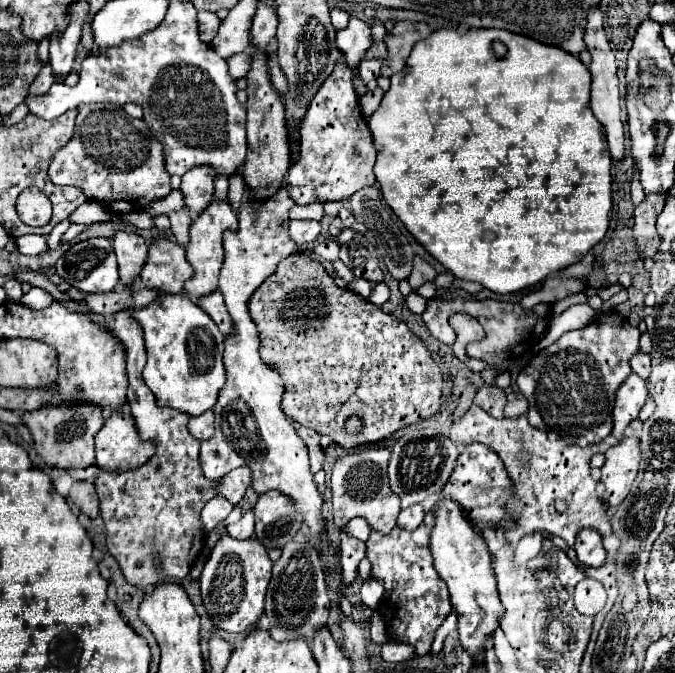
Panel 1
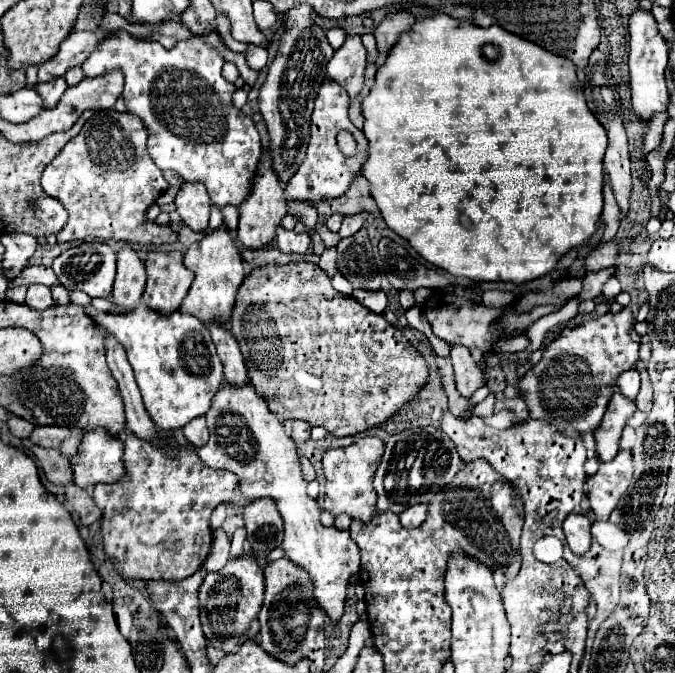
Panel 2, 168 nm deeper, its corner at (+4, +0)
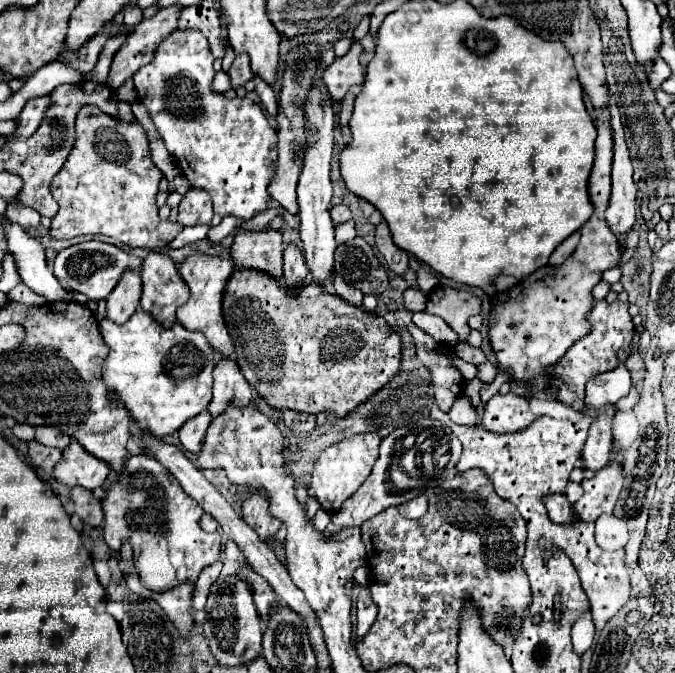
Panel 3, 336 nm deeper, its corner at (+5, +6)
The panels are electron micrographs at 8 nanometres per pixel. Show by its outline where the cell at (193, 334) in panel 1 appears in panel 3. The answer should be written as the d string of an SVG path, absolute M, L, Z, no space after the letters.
M140 308L126 324L114 324L104 318L100 322L100 334L104 344L110 348L102 368L104 384L110 398L124 404L142 432L154 438L168 436L186 420L208 408L212 400L216 354L204 334L190 332L180 324L164 328Z

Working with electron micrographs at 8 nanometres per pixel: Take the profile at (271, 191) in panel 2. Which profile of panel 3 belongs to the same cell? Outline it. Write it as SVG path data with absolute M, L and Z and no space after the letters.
M276 230L238 232L230 248L236 268L262 270L282 282L282 234Z

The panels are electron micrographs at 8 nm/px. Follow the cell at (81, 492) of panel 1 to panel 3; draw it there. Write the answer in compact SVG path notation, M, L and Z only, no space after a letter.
M80 486L72 488L72 502L76 508L76 514L80 516L80 520L84 524L90 526L100 526L104 520L104 512L102 512L102 504L92 496L90 490L84 490Z

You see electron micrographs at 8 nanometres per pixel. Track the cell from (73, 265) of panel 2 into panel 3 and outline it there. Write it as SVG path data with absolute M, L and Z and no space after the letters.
M82 242L62 250L54 260L54 276L72 292L80 292L90 300L104 300L116 288L126 270L140 270L144 258L126 254L122 248L106 242Z

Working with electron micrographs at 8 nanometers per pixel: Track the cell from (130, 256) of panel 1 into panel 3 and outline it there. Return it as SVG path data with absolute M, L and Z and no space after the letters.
M128 270L128 274L122 276L120 284L106 298L106 316L116 324L128 322L130 316L138 310L140 296L142 296L140 274Z

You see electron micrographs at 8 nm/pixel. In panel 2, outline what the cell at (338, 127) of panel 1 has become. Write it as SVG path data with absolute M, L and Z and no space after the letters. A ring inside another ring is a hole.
M325 80L319 88L319 94L315 98L315 110L311 116L311 140L307 146L305 160L301 162L295 176L289 178L289 184L285 184L285 196L287 200L301 200L301 202L319 202L319 200L331 200L343 196L351 182L361 176L361 168L367 160L367 140L361 130L357 130L347 114L349 108L349 94L345 88L341 88L335 80ZM339 130L349 130L357 140L357 154L353 158L345 158L339 150L335 136Z

